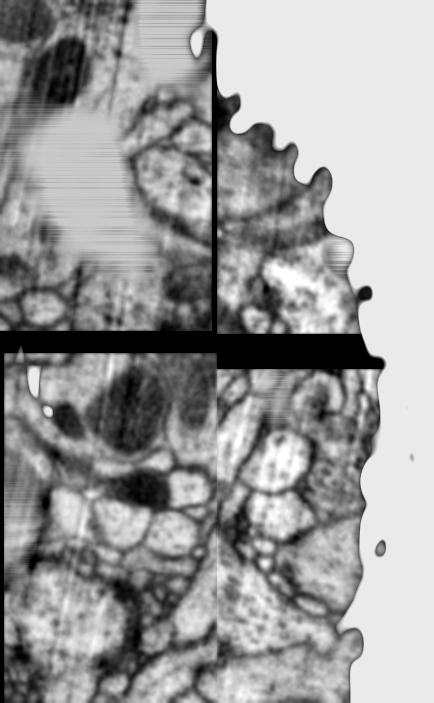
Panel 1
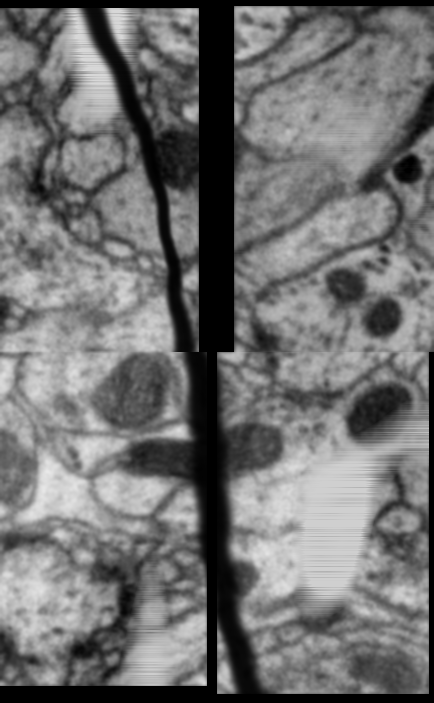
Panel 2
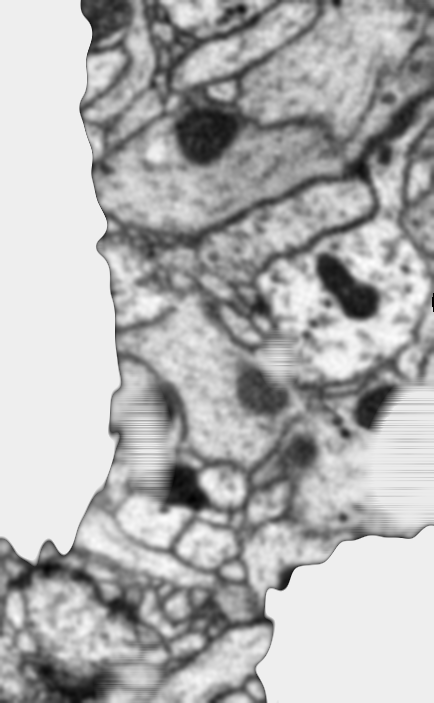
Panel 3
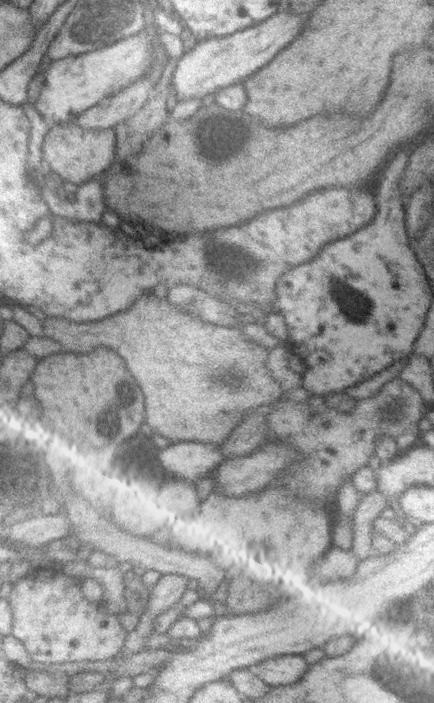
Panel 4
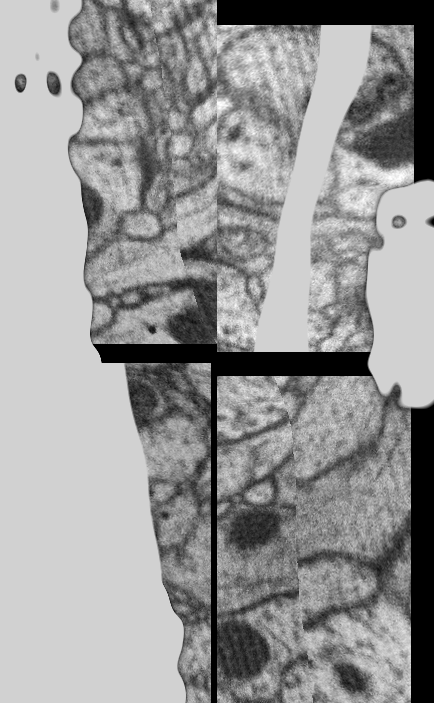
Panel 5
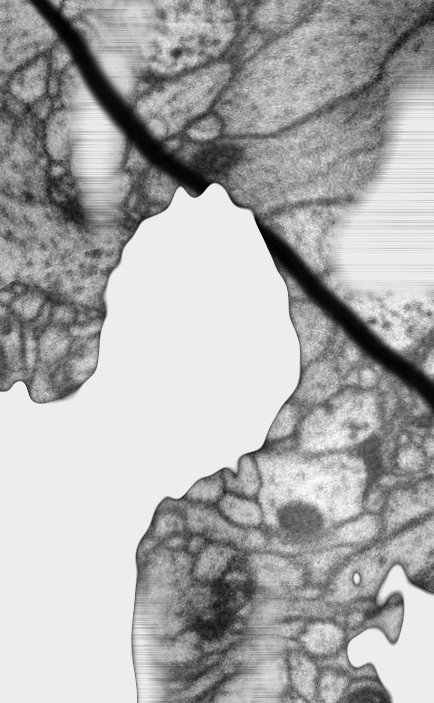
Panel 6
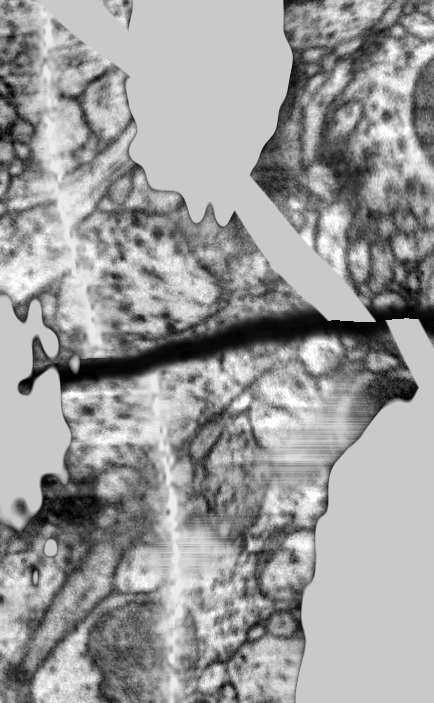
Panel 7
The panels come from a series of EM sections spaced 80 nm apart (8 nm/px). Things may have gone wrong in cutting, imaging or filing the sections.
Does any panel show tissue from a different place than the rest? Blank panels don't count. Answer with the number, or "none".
7

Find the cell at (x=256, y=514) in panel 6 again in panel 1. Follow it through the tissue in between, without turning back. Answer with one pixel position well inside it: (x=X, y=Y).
(x=173, y=535)

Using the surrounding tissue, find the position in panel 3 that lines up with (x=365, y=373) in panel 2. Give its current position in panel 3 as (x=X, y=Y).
(x=371, y=367)

